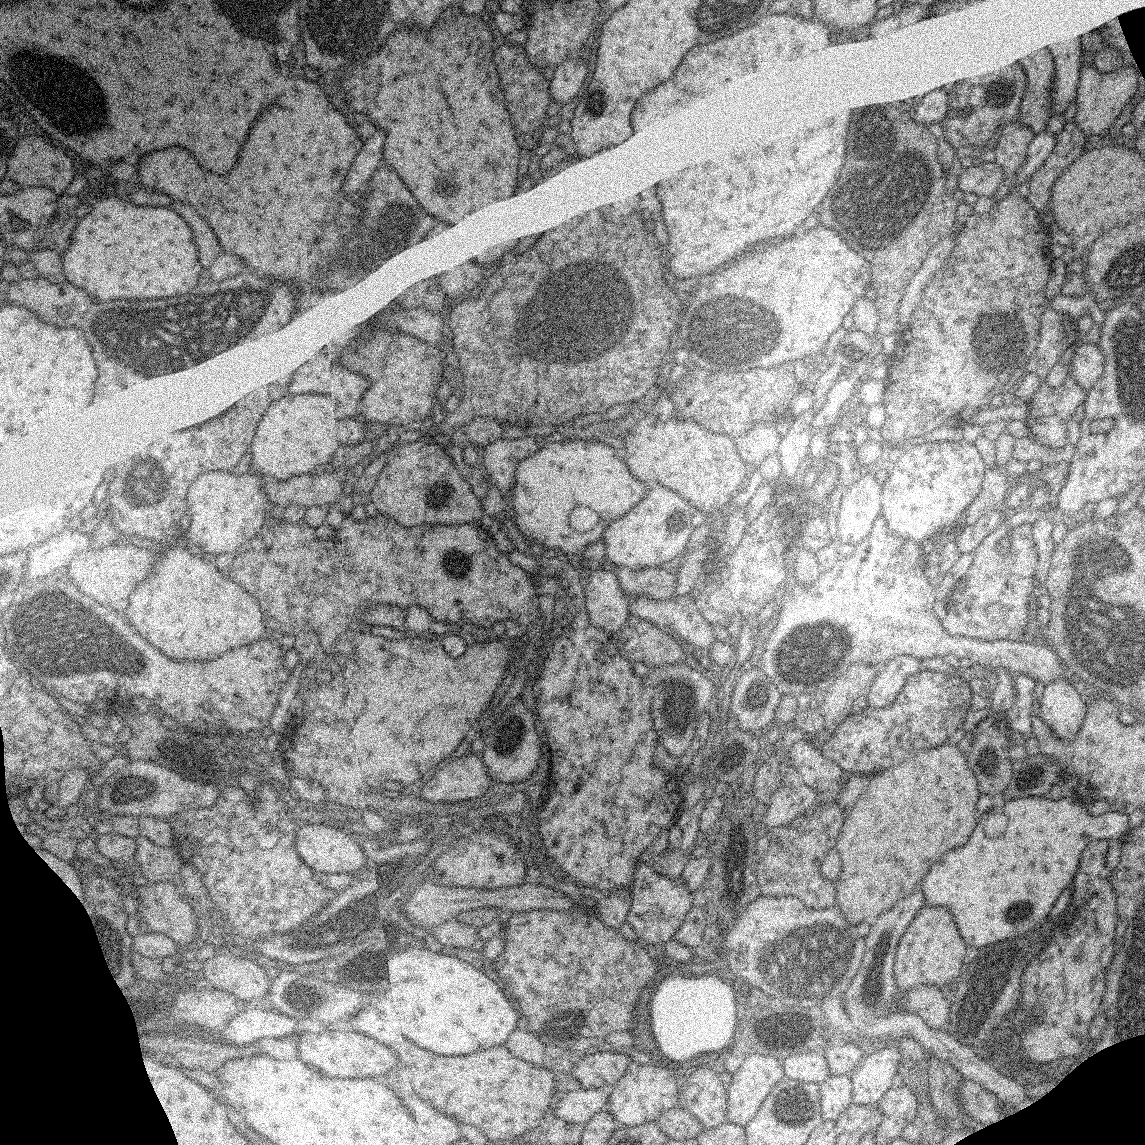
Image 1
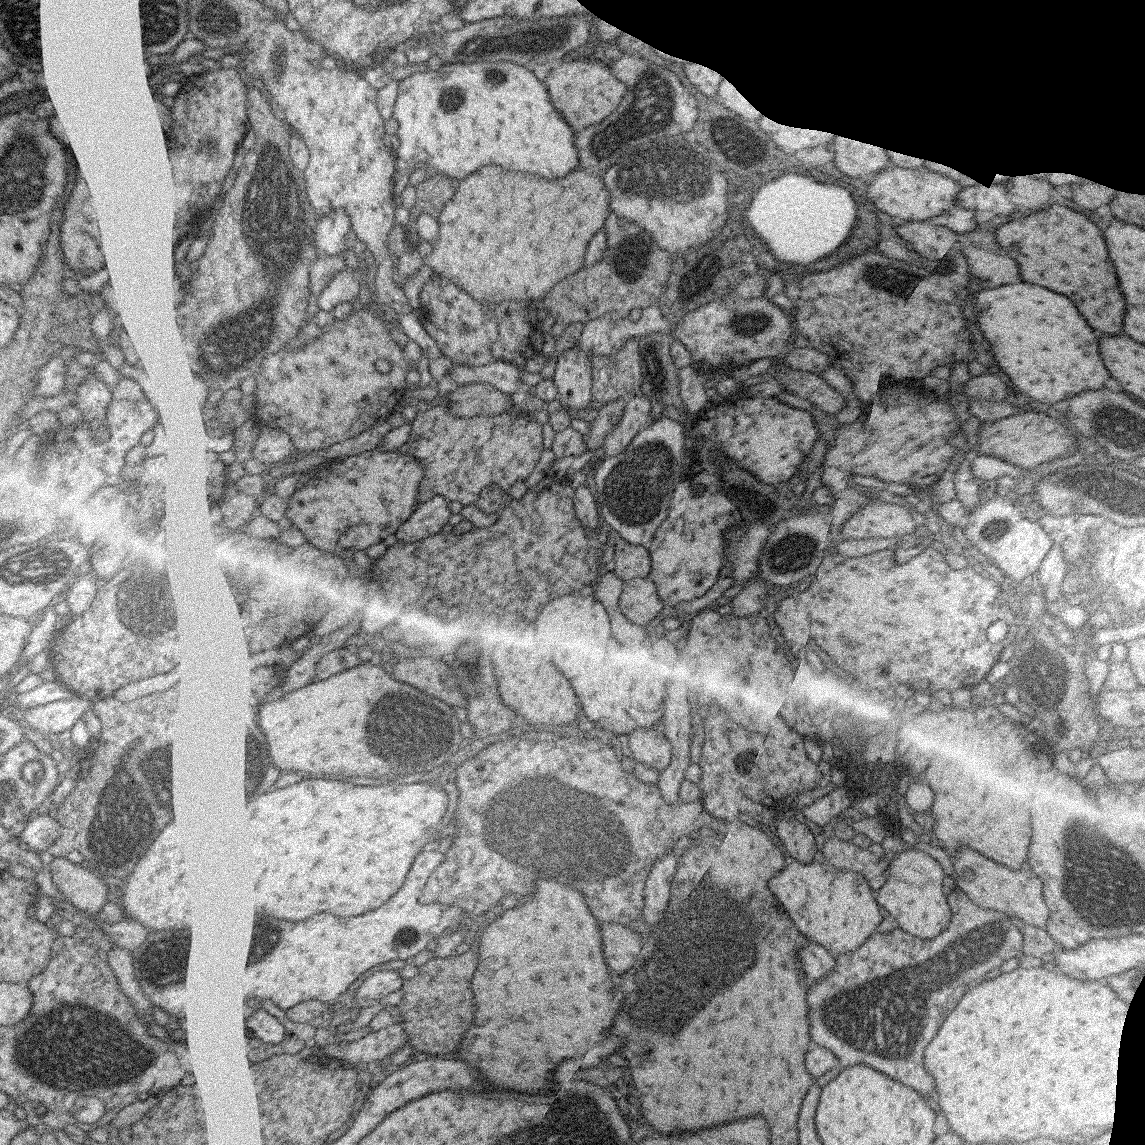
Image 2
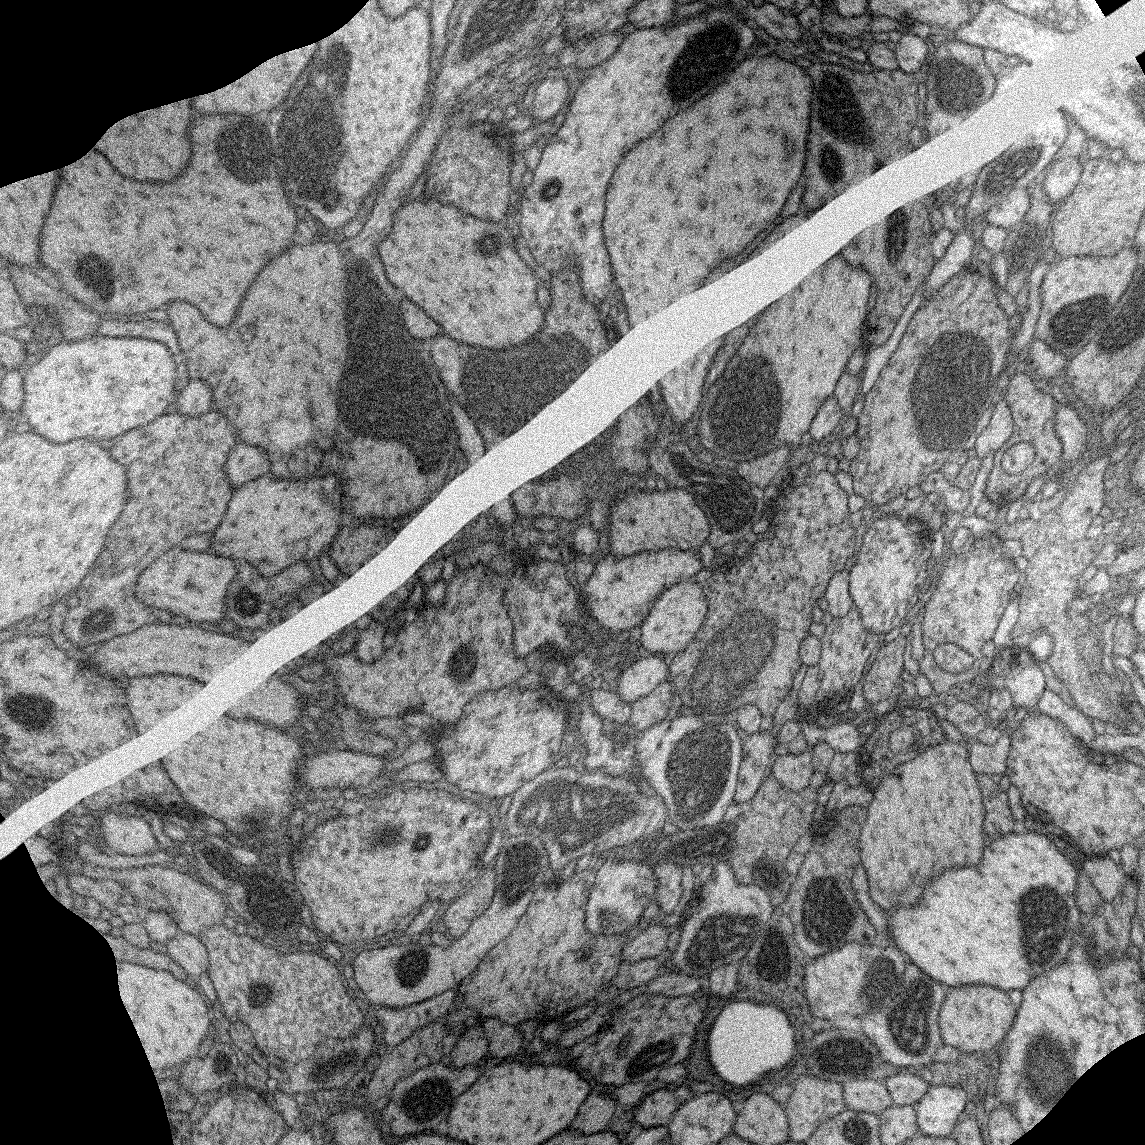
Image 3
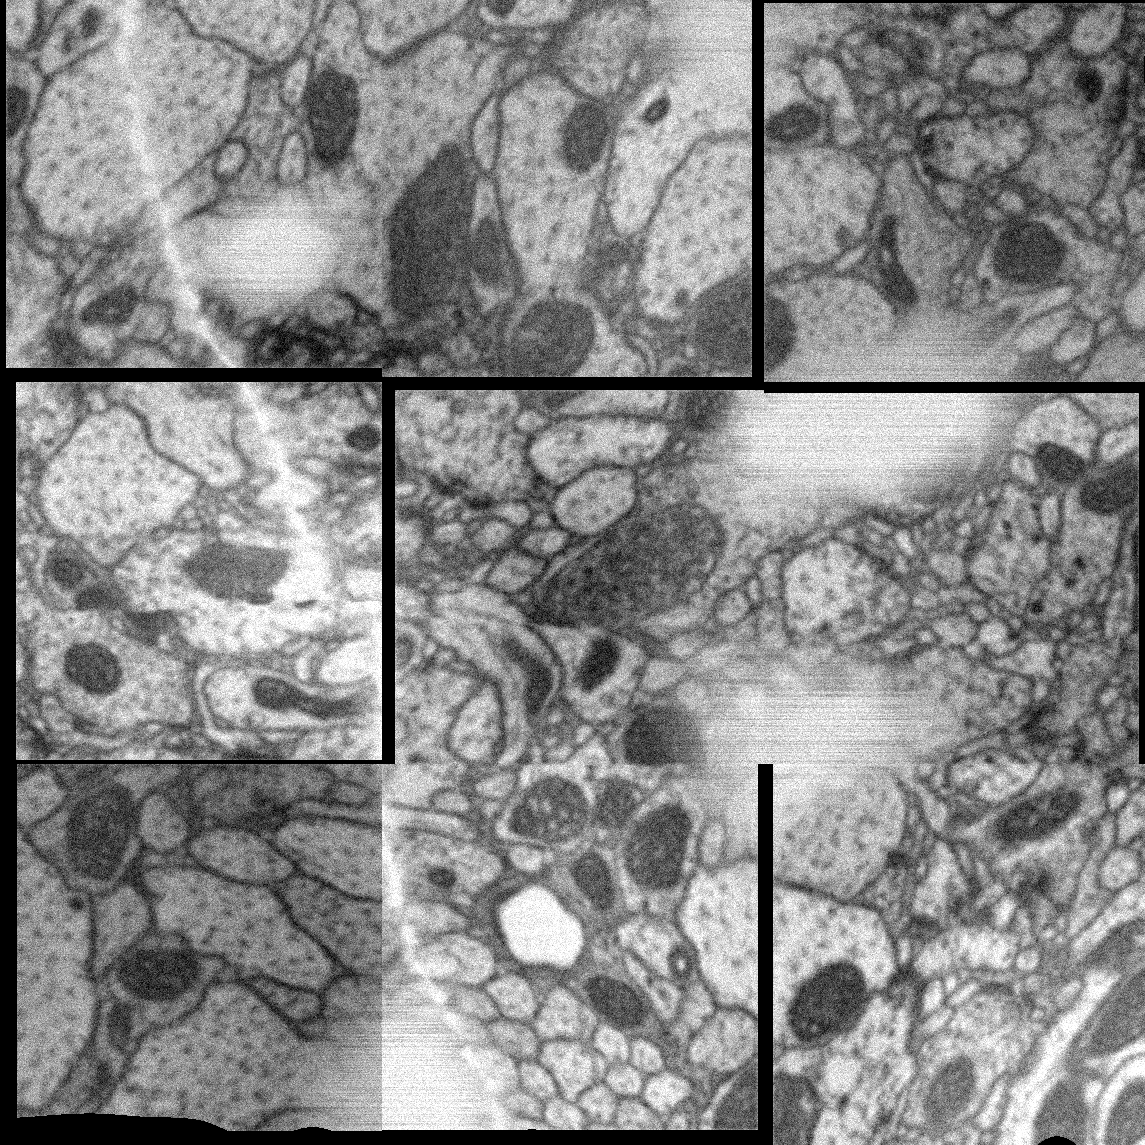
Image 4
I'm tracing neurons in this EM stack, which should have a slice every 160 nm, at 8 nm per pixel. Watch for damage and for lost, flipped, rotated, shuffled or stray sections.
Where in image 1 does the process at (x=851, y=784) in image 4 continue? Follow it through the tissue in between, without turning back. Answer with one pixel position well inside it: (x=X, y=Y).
(x=910, y=817)

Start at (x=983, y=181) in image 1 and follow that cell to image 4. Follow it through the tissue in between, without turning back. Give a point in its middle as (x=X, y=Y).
(x=1037, y=335)

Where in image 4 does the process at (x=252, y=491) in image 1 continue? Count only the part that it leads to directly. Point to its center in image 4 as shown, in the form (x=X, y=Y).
(x=197, y=254)

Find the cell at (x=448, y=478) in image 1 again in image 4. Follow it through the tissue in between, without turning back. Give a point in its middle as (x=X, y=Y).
(x=333, y=422)

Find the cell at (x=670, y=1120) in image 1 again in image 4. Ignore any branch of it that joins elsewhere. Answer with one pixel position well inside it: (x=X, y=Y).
(x=477, y=1001)

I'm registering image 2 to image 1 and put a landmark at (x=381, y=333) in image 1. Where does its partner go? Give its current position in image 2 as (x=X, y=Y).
(x=724, y=912)

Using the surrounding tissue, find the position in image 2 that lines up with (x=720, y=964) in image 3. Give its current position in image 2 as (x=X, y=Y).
(x=747, y=295)

